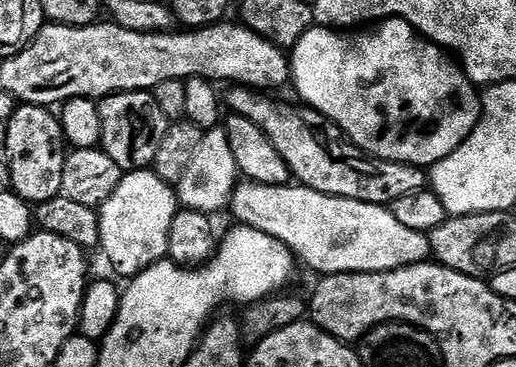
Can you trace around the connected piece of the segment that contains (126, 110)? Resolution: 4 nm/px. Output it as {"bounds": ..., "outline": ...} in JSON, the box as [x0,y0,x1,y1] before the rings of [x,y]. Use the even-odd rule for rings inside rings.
{"bounds":[97,91,171,173],"outline":[[[117,91],[114,95],[107,95],[104,99],[98,102],[97,108],[99,109],[99,121],[101,122],[101,142],[99,144],[100,150],[107,153],[107,157],[111,157],[111,161],[115,161],[115,165],[119,165],[122,172],[128,173],[130,171],[144,171],[152,168],[156,161],[156,153],[159,152],[159,145],[163,142],[163,137],[168,133],[171,122],[164,116],[163,110],[159,107],[159,102],[156,100],[153,91]]]}

